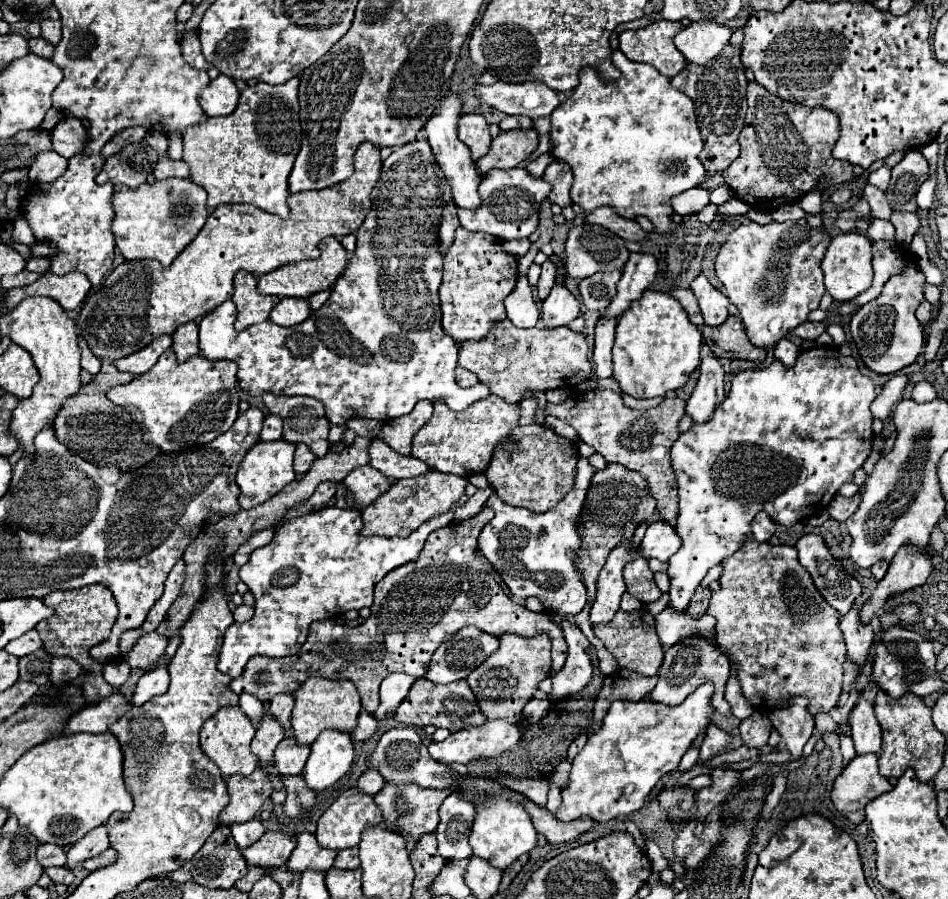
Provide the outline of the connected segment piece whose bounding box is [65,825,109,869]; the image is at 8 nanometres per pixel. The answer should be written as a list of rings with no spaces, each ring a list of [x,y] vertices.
[[[105,825],[89,831],[89,835],[85,835],[83,839],[79,839],[75,845],[71,845],[71,849],[67,851],[67,869],[75,869],[75,865],[83,863],[85,859],[97,857],[101,851],[109,849],[109,839],[107,839],[107,829]]]

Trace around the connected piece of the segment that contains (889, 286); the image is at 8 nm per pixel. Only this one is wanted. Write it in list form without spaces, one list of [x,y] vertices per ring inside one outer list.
[[[913,255],[905,257],[903,271],[889,277],[877,299],[863,305],[851,319],[851,335],[859,347],[865,365],[875,373],[895,373],[911,365],[923,347],[923,329],[915,317],[915,309],[925,301],[923,287],[927,279]]]

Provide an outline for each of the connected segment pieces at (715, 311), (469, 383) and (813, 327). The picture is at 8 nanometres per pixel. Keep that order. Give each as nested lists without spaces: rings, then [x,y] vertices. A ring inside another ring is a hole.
[[[699,275],[693,283],[691,283],[691,291],[695,293],[699,307],[701,307],[701,315],[705,319],[705,325],[721,325],[727,315],[729,315],[729,299],[715,289],[705,275]]]
[[[463,367],[455,369],[455,379],[457,379],[457,385],[461,385],[461,387],[473,387],[479,383],[479,377]]]
[[[801,323],[797,325],[793,331],[789,331],[789,335],[795,335],[795,337],[801,337],[801,339],[817,339],[821,333],[825,331],[825,323]]]

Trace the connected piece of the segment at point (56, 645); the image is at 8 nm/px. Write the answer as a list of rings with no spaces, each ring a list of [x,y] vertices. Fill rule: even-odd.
[[[93,583],[93,585],[81,587],[81,589],[71,589],[71,591],[57,589],[57,591],[45,595],[43,603],[55,611],[49,619],[37,623],[37,627],[35,627],[37,633],[41,635],[45,651],[49,655],[57,655],[57,657],[59,655],[69,655],[79,665],[83,665],[83,669],[89,673],[89,677],[83,683],[83,697],[85,697],[89,707],[97,705],[99,701],[103,701],[105,697],[109,697],[113,693],[113,687],[103,679],[103,675],[101,675],[103,665],[91,659],[89,649],[93,645],[97,645],[99,641],[103,641],[105,637],[109,637],[111,625],[117,619],[115,597],[101,583]]]

